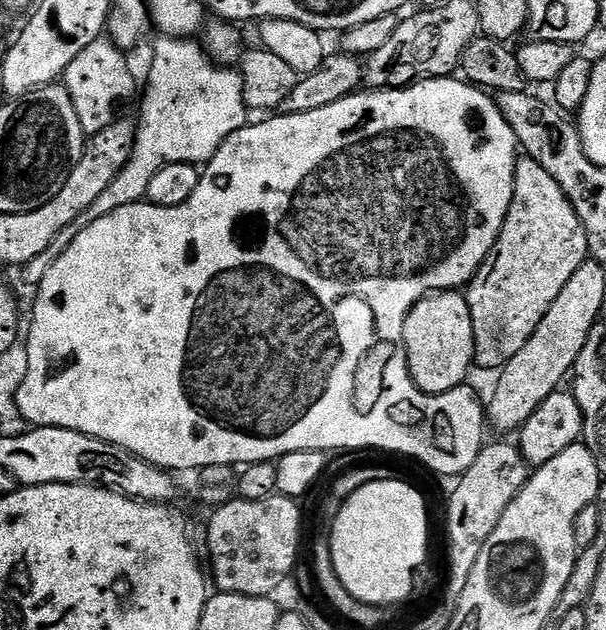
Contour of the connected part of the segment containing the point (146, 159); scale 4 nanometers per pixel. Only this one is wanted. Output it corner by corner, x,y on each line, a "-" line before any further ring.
156,37
151,50
151,67
147,70
147,87
142,87
143,103
139,106
139,118
135,127
135,143
130,160
123,171
89,204
89,208
69,228
53,236
53,244
29,260
21,268
21,281
39,284
53,268
57,256
77,240
79,231
101,216
109,216
117,208
125,208
146,199
149,180
169,164
206,164
212,156
242,126
248,125
249,107
243,99
243,80
238,69
222,70
218,61
209,57
208,51
190,37

